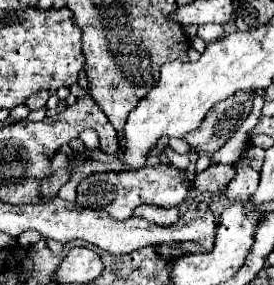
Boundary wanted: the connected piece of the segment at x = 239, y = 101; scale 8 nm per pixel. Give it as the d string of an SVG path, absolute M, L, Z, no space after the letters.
M238 91L230 99L216 103L196 131L184 135L184 141L198 155L218 151L244 123L252 111L252 91Z

